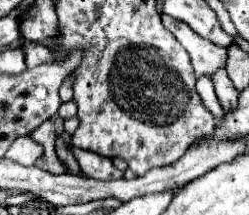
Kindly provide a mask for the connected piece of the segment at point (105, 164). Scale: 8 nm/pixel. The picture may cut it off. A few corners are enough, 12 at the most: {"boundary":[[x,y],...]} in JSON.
{"boundary":[[72,148],[82,174],[98,180],[122,178],[110,158]]}

